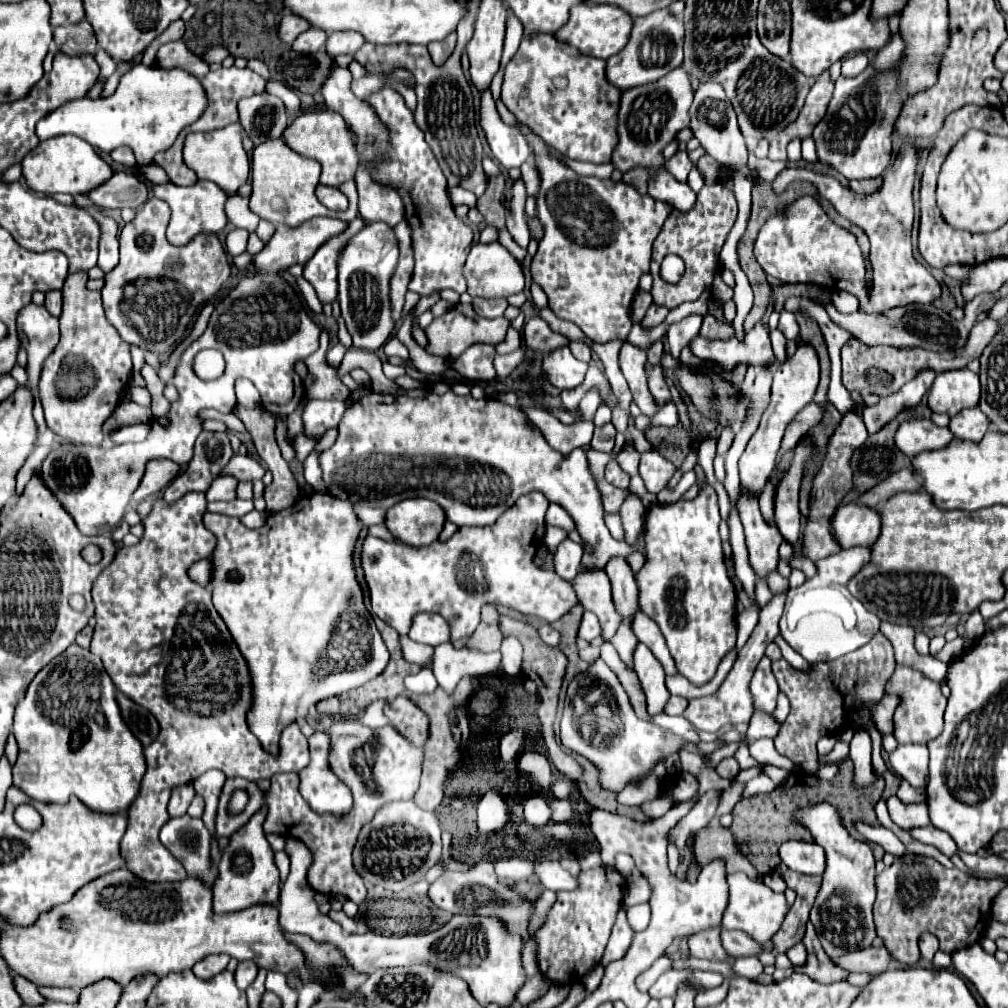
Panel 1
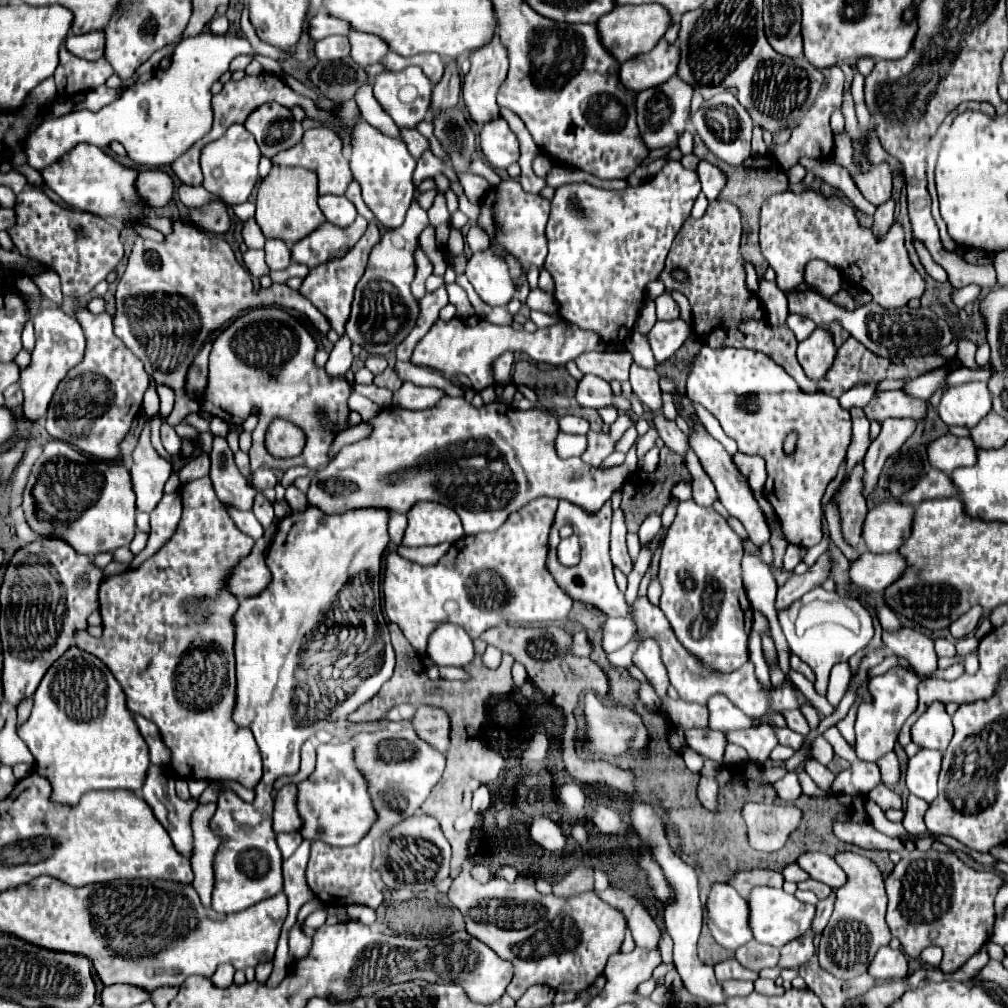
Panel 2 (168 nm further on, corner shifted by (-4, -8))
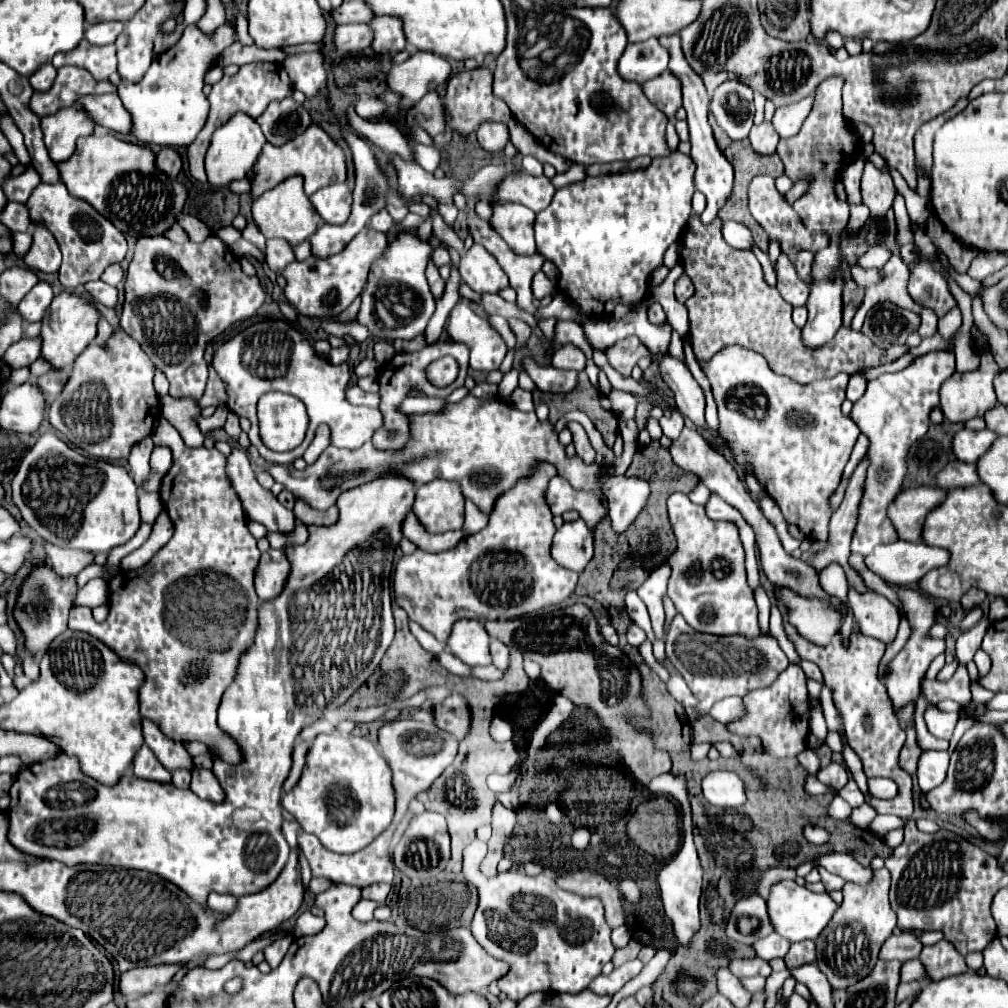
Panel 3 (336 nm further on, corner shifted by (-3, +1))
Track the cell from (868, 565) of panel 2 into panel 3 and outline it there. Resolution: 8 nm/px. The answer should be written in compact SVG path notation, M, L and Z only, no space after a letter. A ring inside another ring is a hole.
M909 541L879 545L869 557L865 557L865 565L881 579L893 581L893 585L909 587L917 583L929 569L947 565L947 561L949 553L945 549Z

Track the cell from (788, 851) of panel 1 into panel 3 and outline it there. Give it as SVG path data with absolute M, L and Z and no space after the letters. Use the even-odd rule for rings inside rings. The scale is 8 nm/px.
M825 853L815 859L817 867L827 869L829 873L835 873L843 877L845 881L853 883L869 883L871 881L871 867L861 867L849 853Z

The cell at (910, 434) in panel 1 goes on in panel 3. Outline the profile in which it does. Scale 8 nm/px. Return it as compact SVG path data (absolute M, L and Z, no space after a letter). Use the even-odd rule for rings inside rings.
M961 429L961 431L957 431L953 435L953 441L951 441L953 455L959 461L975 463L991 447L991 443L995 441L995 437L997 435L993 431L989 431L989 429L983 429L983 431Z

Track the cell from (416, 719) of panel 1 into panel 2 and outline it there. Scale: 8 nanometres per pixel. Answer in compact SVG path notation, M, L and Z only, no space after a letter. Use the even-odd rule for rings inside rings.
M420 706L412 724L418 736L426 742L432 742L436 750L446 752L450 746L450 718L444 710L436 706Z

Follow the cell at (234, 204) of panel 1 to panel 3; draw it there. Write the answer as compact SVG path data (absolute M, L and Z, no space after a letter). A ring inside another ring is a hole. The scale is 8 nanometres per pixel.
M251 221L251 223L243 229L243 237L245 237L247 241L251 241L253 245L257 245L261 251L265 249L265 237L263 237L263 233L257 229L255 221Z

